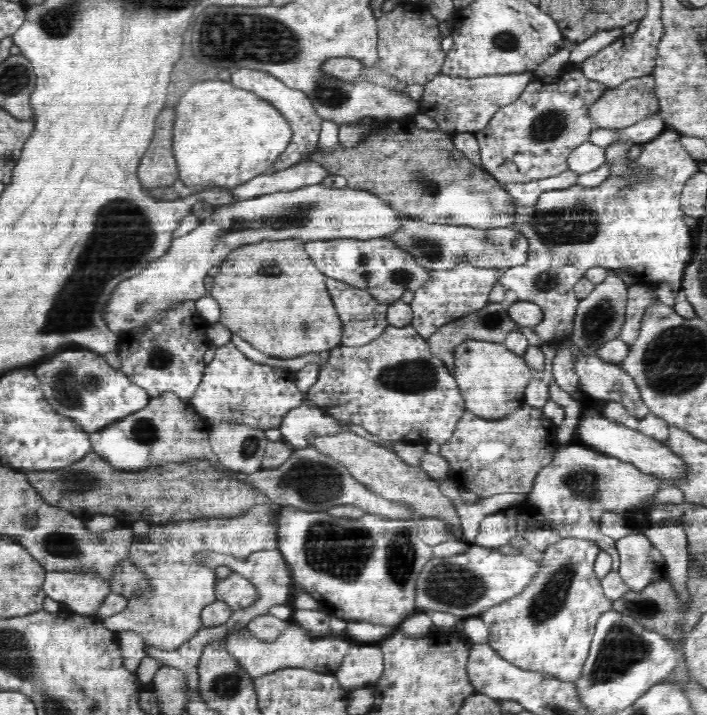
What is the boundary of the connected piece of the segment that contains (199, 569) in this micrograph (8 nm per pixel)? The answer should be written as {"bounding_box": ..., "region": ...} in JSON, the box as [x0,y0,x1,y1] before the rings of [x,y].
{"bounding_box":[100,506,277,650],"region":[[[266,506],[255,507],[242,517],[235,518],[202,518],[188,521],[181,521],[169,525],[149,524],[151,531],[144,538],[134,536],[130,556],[135,566],[140,567],[142,573],[149,578],[149,590],[146,594],[134,594],[127,604],[127,609],[119,612],[118,615],[100,619],[107,630],[116,634],[124,631],[138,633],[146,645],[152,645],[160,649],[174,650],[182,644],[186,644],[196,633],[204,628],[202,625],[202,610],[205,606],[216,601],[214,570],[200,564],[197,560],[200,552],[212,550],[219,554],[228,554],[235,558],[246,558],[250,554],[260,550],[277,549],[277,516]]]}

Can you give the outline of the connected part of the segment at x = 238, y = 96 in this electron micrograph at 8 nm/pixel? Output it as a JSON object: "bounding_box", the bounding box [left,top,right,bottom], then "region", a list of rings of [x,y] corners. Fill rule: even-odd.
{"bounding_box":[173,82,294,190],"region":[[[198,82],[179,98],[174,109],[173,152],[178,178],[190,187],[208,185],[230,190],[248,182],[276,162],[294,138],[290,122],[280,109],[231,82]]]}

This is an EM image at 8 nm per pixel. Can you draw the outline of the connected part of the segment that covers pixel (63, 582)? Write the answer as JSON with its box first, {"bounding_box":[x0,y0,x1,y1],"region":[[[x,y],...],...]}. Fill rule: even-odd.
{"bounding_box":[43,569,111,617],"region":[[[90,569],[48,571],[45,576],[43,589],[47,597],[63,603],[66,608],[73,610],[75,614],[95,617],[98,614],[98,607],[102,604],[104,598],[111,593],[106,581],[98,576],[98,573],[94,573]]]}

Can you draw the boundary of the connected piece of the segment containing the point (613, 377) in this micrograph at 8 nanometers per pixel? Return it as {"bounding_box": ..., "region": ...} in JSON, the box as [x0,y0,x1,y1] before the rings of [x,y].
{"bounding_box":[574,352,649,419],"region":[[[591,352],[590,356],[582,355],[574,360],[574,373],[578,375],[579,389],[592,398],[619,402],[637,419],[649,413],[636,381],[619,363],[604,362]]]}

